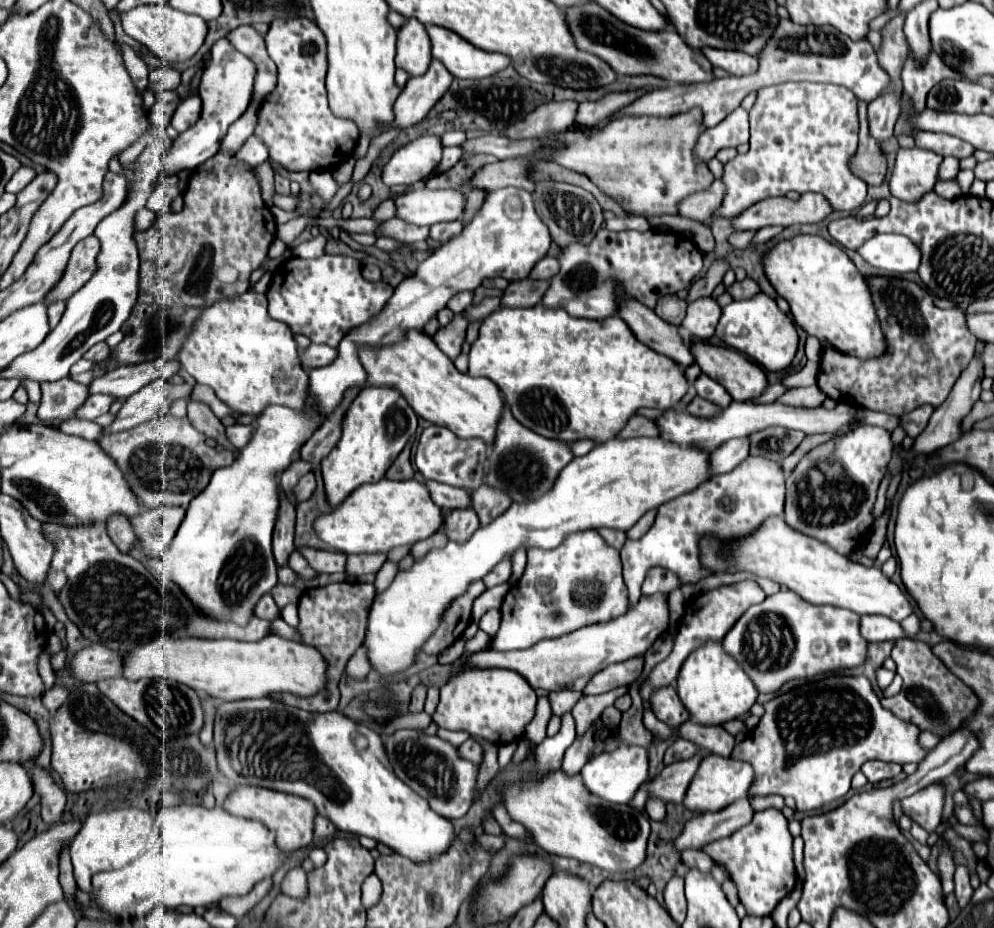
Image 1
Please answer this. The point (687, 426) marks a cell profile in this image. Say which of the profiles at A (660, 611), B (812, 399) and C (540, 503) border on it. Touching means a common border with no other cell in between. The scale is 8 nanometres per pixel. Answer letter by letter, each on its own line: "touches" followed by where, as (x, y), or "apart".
A: apart
B: touches (797, 406)
C: touches (683, 446)

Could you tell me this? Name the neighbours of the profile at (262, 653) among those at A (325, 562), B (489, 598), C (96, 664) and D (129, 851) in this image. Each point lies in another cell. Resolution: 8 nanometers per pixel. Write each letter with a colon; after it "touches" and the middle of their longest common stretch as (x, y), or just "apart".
A: apart
B: apart
C: touches (121, 664)
D: apart

